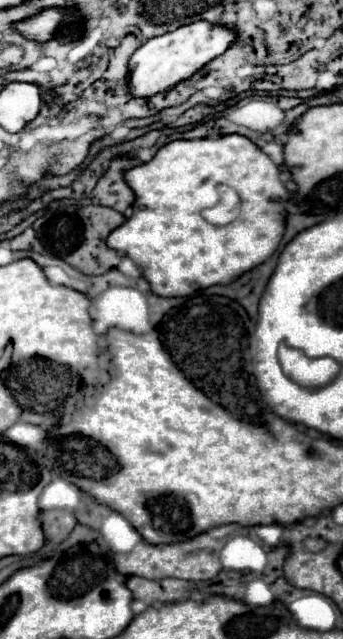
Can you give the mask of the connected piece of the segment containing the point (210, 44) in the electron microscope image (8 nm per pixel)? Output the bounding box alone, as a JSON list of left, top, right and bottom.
[129,20,237,98]

